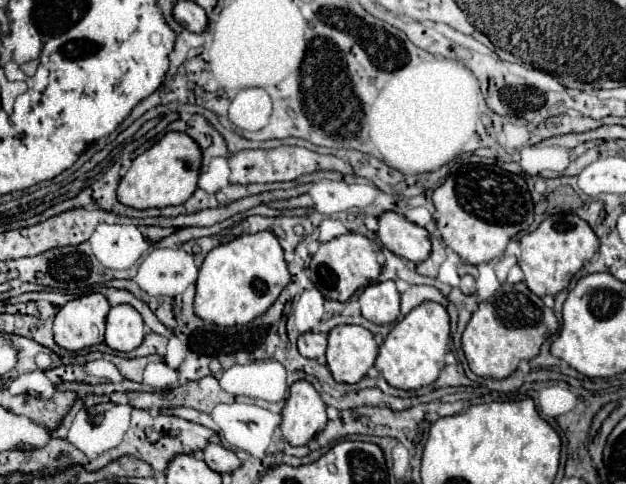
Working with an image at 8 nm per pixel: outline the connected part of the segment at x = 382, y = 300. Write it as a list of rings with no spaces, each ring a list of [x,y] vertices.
[[[394,281],[370,283],[360,295],[360,305],[362,317],[372,323],[388,325],[394,323],[400,315],[400,293]]]

